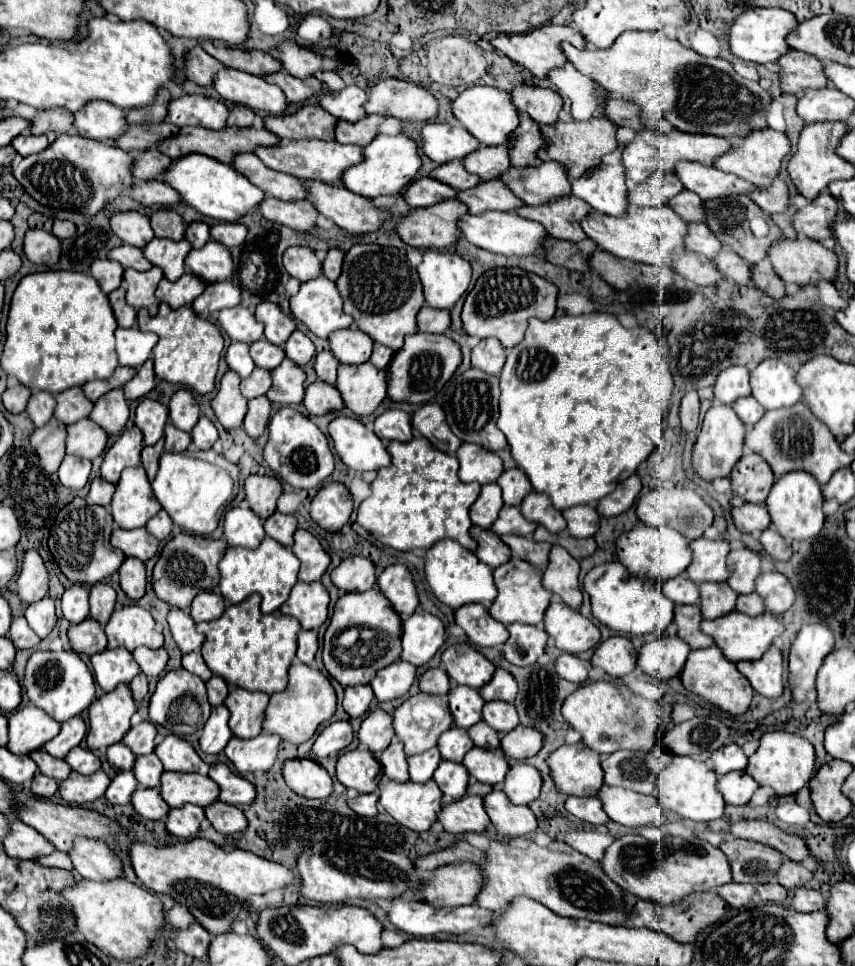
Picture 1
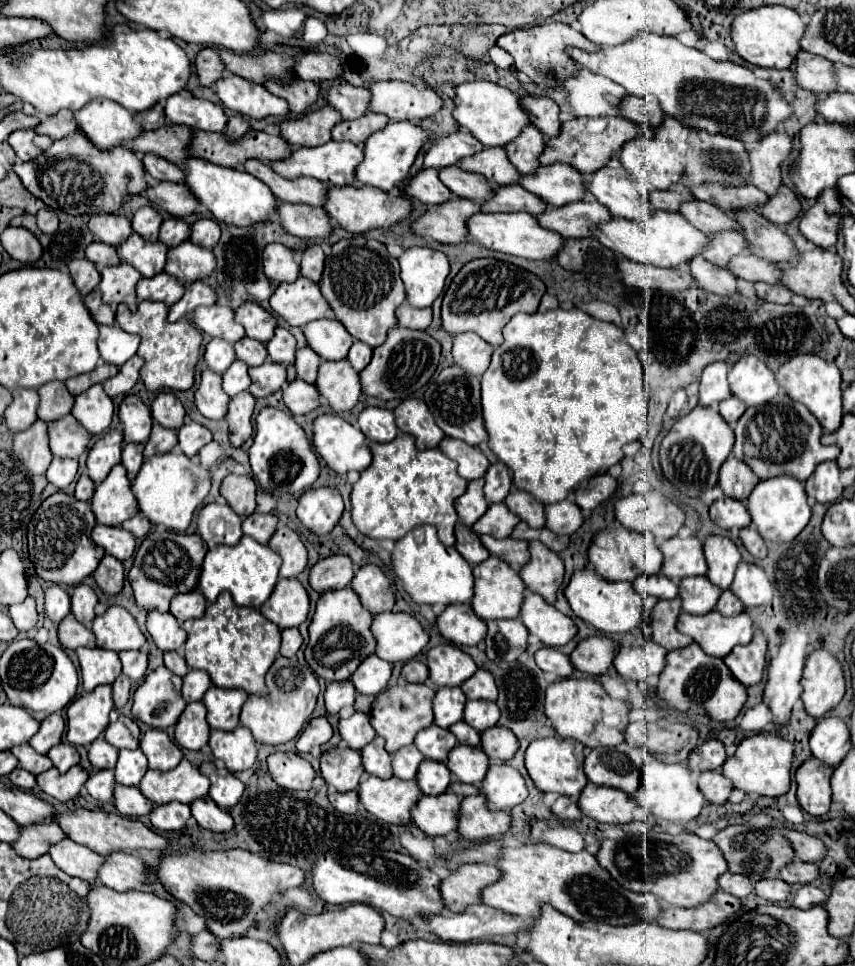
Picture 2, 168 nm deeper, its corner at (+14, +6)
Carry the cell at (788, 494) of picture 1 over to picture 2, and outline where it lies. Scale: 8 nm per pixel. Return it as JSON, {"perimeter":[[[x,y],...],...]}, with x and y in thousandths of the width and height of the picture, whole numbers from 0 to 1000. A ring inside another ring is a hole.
{"perimeter":[[[923,493],[890,497],[874,518],[874,528],[890,557],[899,561],[925,561],[944,545],[949,536],[942,503],[932,499],[932,495],[923,495]]]}

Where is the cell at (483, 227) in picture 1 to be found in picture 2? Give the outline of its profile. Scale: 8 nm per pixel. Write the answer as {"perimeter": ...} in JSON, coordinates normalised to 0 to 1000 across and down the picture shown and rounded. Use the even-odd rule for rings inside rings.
{"perimeter":[[[560,219],[546,230],[546,236],[549,236],[549,246],[560,251],[563,255],[588,261],[588,263],[616,267],[616,269],[647,269],[661,253],[658,244],[654,244],[651,240],[637,238],[635,234],[630,234],[628,226],[616,219],[602,219],[602,222],[591,222],[591,219],[565,222],[565,219]]]}

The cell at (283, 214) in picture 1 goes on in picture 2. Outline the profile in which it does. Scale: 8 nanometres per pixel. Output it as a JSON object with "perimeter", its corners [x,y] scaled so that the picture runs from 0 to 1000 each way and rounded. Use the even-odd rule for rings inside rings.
{"perimeter":[[[329,209],[324,224],[329,226],[329,234],[338,242],[345,242],[357,248],[385,246],[385,242],[389,238],[389,228],[380,219],[380,215]]]}

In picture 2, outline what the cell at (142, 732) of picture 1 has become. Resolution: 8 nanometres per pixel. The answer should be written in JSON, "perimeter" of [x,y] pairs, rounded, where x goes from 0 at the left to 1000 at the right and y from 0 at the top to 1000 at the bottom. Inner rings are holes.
{"perimeter":[[[139,741],[135,749],[127,749],[123,756],[123,766],[132,770],[137,776],[142,774],[163,774],[163,752],[156,743]]]}

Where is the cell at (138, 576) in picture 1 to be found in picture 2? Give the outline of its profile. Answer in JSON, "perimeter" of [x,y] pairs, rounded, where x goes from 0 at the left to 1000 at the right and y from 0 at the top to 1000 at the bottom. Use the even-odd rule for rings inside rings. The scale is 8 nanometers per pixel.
{"perimeter":[[[123,573],[120,580],[116,582],[113,590],[109,592],[109,598],[111,598],[113,607],[120,613],[125,613],[125,615],[139,615],[142,609],[144,609],[144,602],[146,602],[144,584],[137,578]]]}

